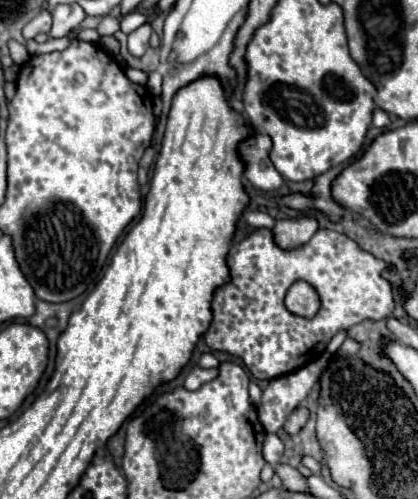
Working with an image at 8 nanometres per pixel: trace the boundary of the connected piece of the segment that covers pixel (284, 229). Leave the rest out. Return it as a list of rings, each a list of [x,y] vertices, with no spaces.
[[[301,216],[291,220],[277,220],[273,232],[281,248],[295,248],[299,244],[305,244],[317,232],[317,228],[319,228],[317,218]]]

